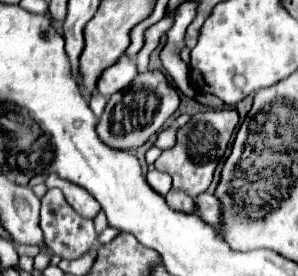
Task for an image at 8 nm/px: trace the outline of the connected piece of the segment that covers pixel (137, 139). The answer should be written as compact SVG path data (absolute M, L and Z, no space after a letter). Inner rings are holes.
M154 70L154 72L144 72L144 74L138 74L130 86L126 86L124 90L116 92L110 96L102 116L98 118L98 124L96 124L96 132L98 132L98 138L110 146L110 148L116 148L116 150L132 150L132 148L140 148L142 144L148 142L148 138L152 134L156 134L164 122L178 110L178 104L180 104L180 98L178 98L178 92L168 84L168 78ZM150 90L154 92L154 96L158 98L158 108L156 112L152 114L150 118Z

